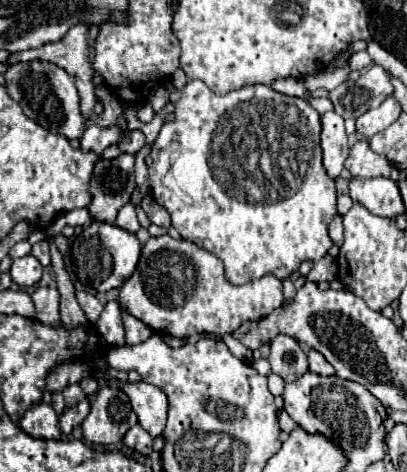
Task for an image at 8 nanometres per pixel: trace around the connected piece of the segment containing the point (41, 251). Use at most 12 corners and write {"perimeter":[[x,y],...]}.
{"perimeter":[[49,242],[33,244],[33,256],[43,266],[51,264]]}

